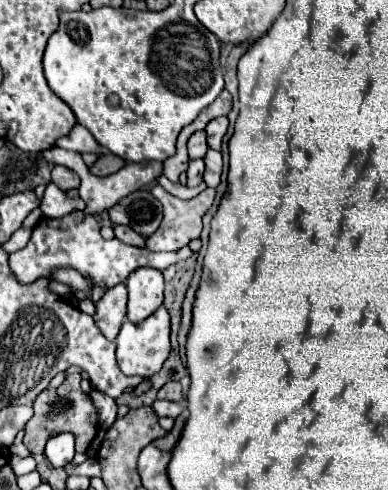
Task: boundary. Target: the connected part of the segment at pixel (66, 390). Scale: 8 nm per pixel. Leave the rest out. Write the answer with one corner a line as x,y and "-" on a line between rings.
68,374
66,380
58,388
54,388
54,390
46,388
38,396
38,402
34,402
34,416
26,424
24,444
32,454
42,454
42,450
44,450
44,446
52,434
72,432
76,436
76,452
86,452
86,448
96,438
98,428
100,426
98,426
96,408
92,406
88,394
84,394
80,388
80,374

